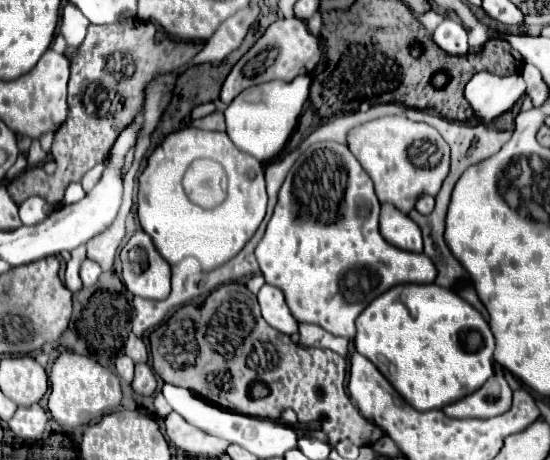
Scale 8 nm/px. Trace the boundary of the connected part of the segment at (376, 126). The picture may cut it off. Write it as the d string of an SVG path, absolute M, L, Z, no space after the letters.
M384 116L364 122L348 132L348 148L374 182L380 202L394 204L408 214L424 194L436 196L450 168L450 148L442 136L428 124L412 122L404 116Z

